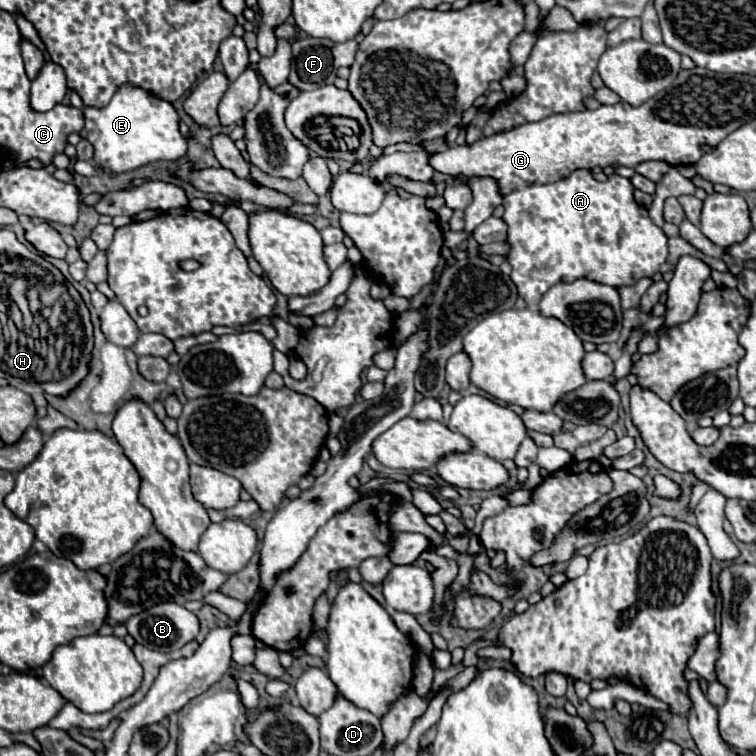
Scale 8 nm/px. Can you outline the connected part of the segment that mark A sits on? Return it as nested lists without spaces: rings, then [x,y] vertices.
[[[579,168],[553,184],[527,186],[503,196],[503,222],[507,224],[505,242],[509,244],[509,250],[503,258],[511,264],[511,280],[529,308],[535,308],[541,296],[557,282],[575,282],[577,278],[587,278],[599,284],[621,288],[633,286],[639,278],[659,272],[661,264],[667,260],[667,236],[661,228],[651,224],[647,210],[635,202],[633,190],[635,188],[627,178],[613,174],[605,182],[599,182],[593,178],[591,170]]]

